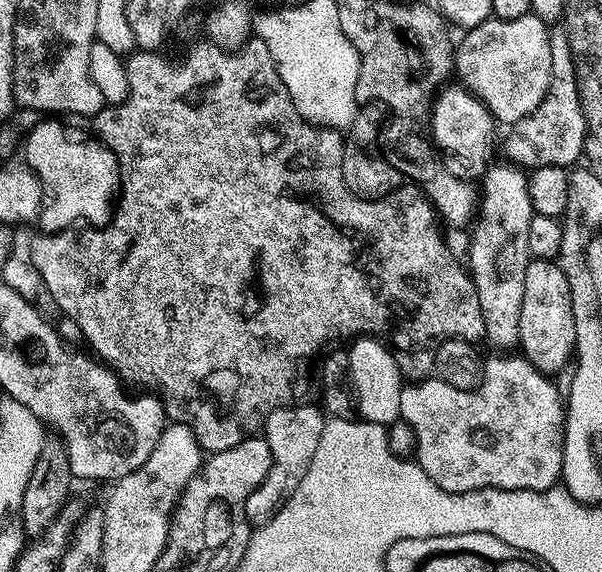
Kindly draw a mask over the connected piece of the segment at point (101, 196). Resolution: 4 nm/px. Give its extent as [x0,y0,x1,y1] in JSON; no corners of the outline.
[24,118,120,233]

